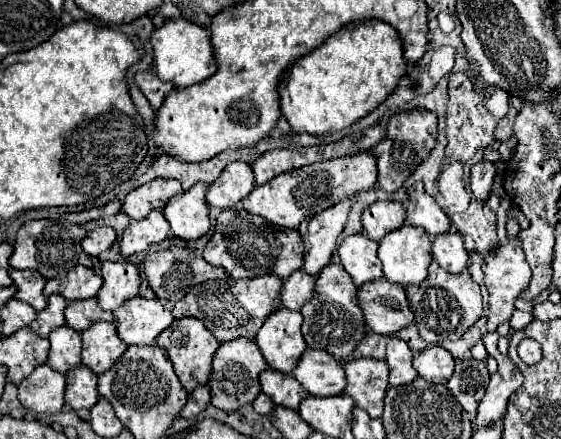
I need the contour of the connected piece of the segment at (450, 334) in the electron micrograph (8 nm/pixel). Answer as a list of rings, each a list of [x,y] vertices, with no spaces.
[[[436,261],[430,263],[428,277],[420,285],[406,287],[406,295],[410,309],[414,311],[414,325],[428,345],[440,345],[444,341],[460,339],[484,315],[480,285],[466,273],[452,275],[444,271]]]

